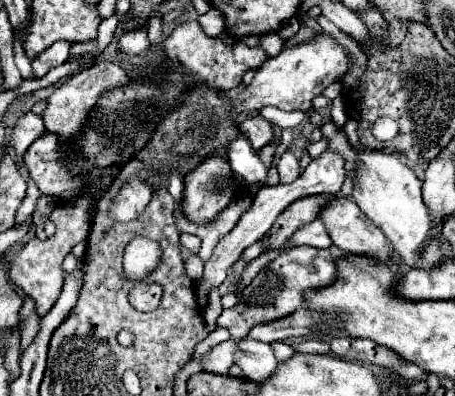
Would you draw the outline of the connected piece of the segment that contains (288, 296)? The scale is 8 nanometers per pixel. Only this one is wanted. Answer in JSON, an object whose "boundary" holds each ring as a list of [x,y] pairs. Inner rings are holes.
{"boundary":[[[297,246],[297,248],[283,250],[273,262],[269,262],[255,276],[255,280],[247,288],[243,288],[239,304],[233,306],[231,310],[223,310],[223,314],[217,320],[217,326],[227,328],[231,332],[233,340],[241,340],[257,324],[267,324],[267,322],[285,318],[285,316],[293,314],[295,310],[305,308],[303,292],[311,290],[311,288],[329,286],[337,276],[335,260],[341,254],[343,252],[337,246],[331,246],[327,250],[319,250],[313,246]]]}

